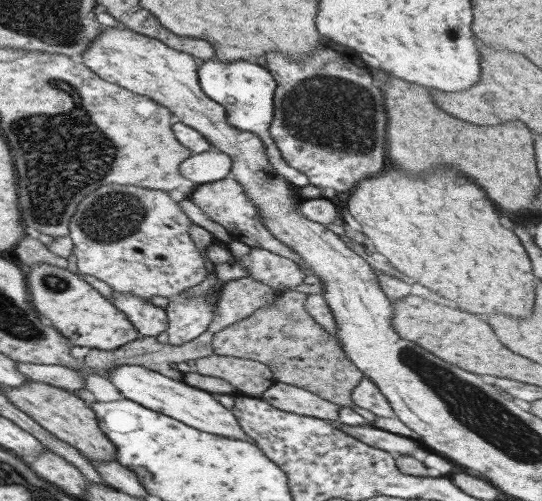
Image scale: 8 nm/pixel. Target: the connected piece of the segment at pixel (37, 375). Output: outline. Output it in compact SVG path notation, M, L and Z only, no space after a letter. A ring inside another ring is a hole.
M16 362L17 369L29 380L46 383L62 390L75 391L86 387L86 374L63 366Z

